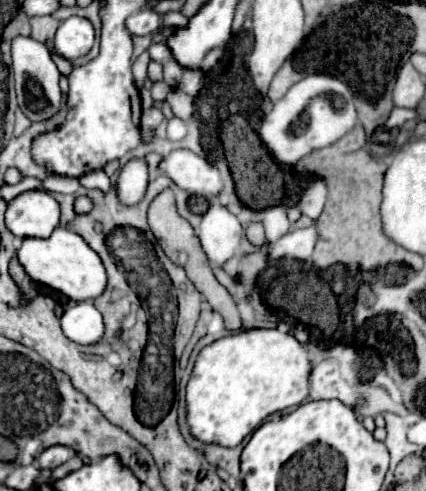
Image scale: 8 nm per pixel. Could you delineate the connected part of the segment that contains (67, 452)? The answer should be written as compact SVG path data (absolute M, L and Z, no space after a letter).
M54 445L54 447L48 447L46 451L40 453L38 457L38 463L42 469L54 469L58 465L62 465L64 461L72 459L74 457L74 451L70 447L64 447L64 445Z

